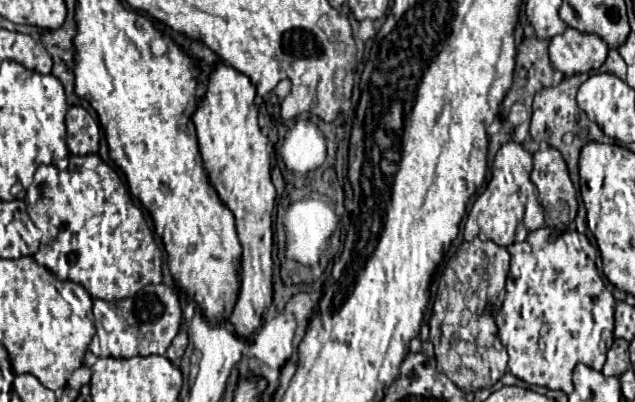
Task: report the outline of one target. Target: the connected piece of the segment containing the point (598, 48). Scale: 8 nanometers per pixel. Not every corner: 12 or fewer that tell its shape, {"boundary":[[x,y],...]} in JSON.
{"boundary":[[566,28],[550,40],[550,62],[564,76],[598,70],[608,46]]}

